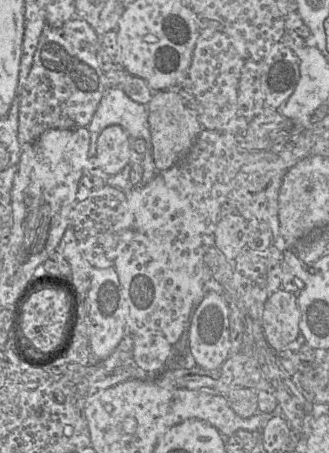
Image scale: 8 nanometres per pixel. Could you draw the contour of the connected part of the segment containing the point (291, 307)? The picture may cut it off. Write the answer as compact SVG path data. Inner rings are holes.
M280 288L269 295L264 305L261 326L268 345L274 351L287 350L287 346L298 338L300 334L299 322L300 309L295 293Z

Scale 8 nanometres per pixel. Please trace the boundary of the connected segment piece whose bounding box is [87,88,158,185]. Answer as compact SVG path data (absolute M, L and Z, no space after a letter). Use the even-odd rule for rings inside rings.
M107 88L105 91L98 107L93 115L93 118L88 125L88 130L90 132L90 148L88 151L88 156L95 157L97 155L97 141L101 132L110 125L120 125L131 137L131 139L144 139L146 142L146 151L142 156L142 166L143 166L143 177L141 184L148 184L157 176L158 171L154 165L153 155L152 155L152 142L151 134L148 123L148 113L146 105L139 104L133 101L122 88Z

